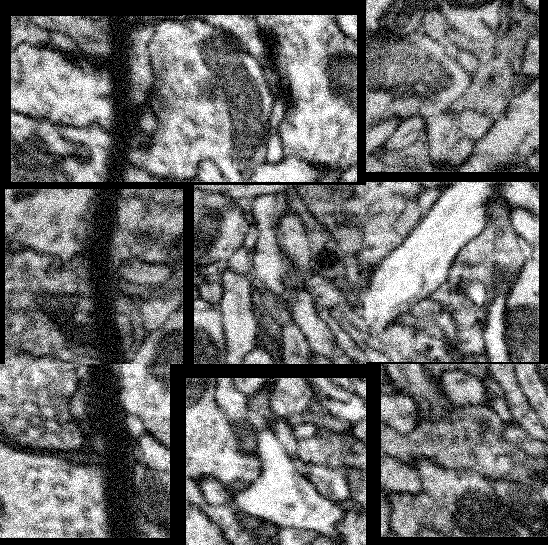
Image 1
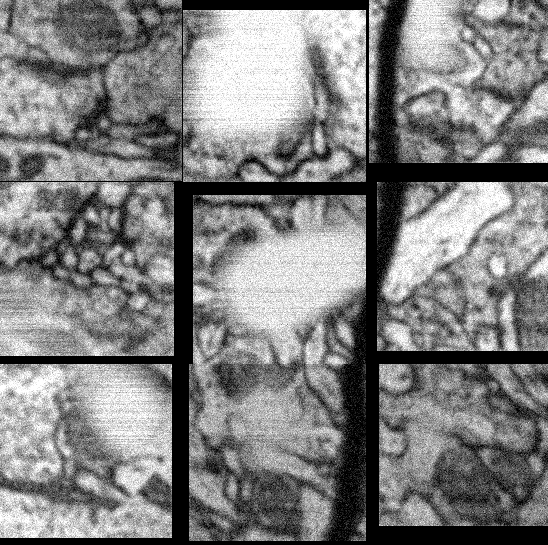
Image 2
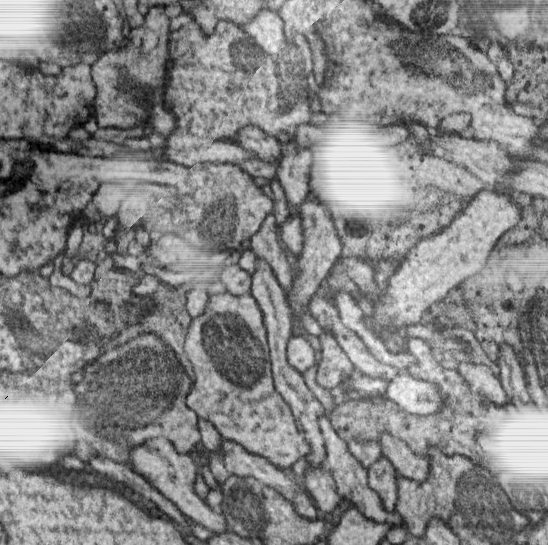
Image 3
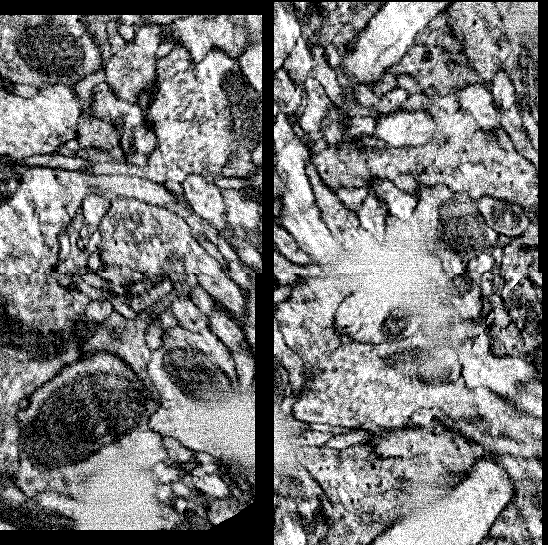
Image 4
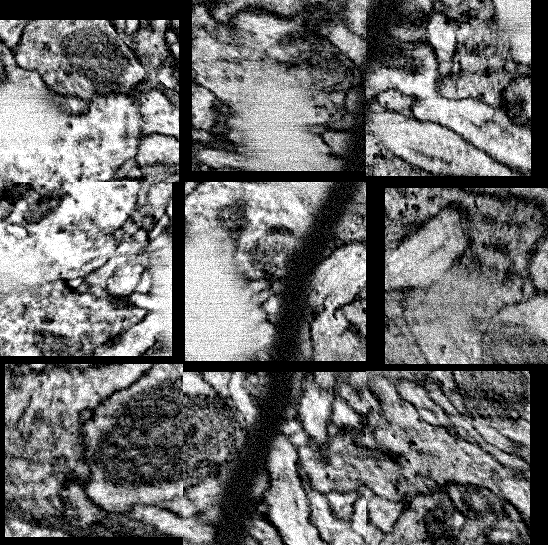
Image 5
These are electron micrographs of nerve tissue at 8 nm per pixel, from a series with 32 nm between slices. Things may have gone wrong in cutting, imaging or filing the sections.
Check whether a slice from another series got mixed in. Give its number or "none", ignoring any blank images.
none

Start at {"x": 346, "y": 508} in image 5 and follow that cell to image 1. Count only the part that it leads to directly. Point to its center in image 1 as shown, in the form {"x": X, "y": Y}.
{"x": 329, "y": 481}

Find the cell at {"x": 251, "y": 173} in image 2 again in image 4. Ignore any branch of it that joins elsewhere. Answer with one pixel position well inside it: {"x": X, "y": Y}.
{"x": 206, "y": 199}

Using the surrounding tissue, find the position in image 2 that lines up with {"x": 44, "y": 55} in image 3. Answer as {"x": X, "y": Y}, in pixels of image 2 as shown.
{"x": 54, "y": 55}

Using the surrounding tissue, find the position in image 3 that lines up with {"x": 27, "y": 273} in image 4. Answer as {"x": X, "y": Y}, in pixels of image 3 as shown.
{"x": 44, "y": 289}

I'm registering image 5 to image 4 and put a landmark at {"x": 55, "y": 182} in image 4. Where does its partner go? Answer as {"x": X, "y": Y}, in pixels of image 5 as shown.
{"x": 106, "y": 184}

